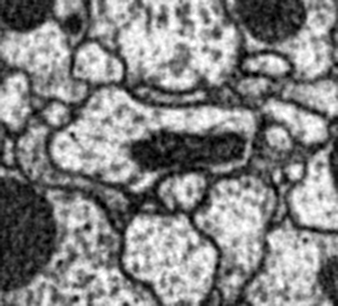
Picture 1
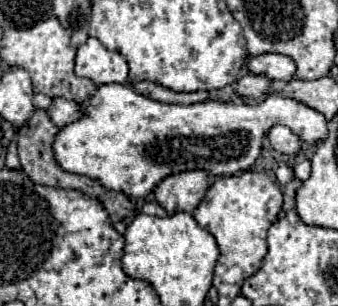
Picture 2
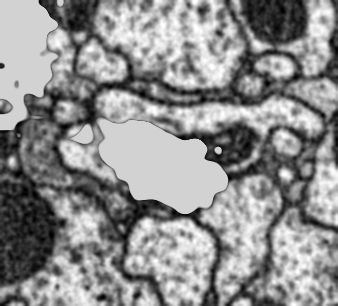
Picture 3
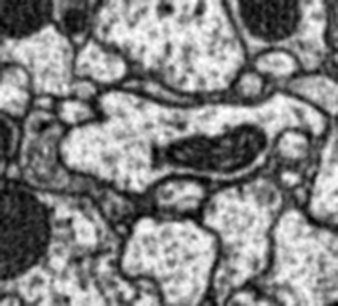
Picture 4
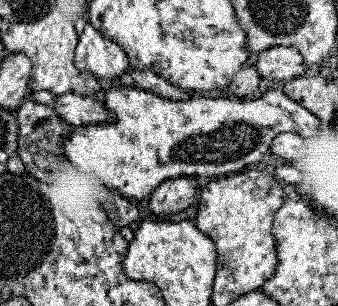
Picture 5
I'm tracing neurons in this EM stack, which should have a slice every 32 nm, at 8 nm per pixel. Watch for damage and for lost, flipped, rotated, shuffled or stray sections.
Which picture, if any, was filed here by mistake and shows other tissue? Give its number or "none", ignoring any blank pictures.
none

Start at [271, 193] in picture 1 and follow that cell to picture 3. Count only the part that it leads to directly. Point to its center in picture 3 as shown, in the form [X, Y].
[241, 210]

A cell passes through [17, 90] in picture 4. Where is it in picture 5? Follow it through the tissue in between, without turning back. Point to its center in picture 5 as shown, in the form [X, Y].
[8, 89]

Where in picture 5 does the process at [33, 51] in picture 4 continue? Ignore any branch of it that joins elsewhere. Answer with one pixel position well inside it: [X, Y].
[53, 42]

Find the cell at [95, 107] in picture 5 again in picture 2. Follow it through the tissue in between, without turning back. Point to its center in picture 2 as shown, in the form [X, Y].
[64, 112]

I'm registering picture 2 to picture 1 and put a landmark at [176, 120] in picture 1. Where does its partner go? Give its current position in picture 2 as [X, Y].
[179, 119]

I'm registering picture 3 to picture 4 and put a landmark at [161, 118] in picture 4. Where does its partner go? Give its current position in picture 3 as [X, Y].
[161, 117]

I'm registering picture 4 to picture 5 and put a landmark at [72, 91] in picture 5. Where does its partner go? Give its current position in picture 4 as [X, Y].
[72, 96]

